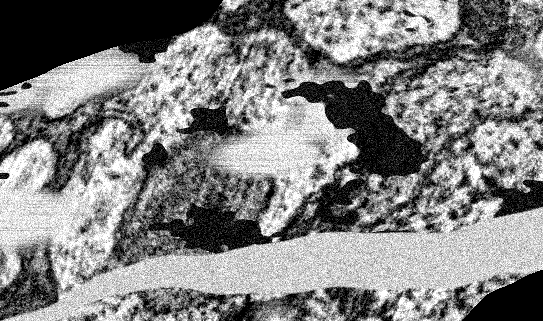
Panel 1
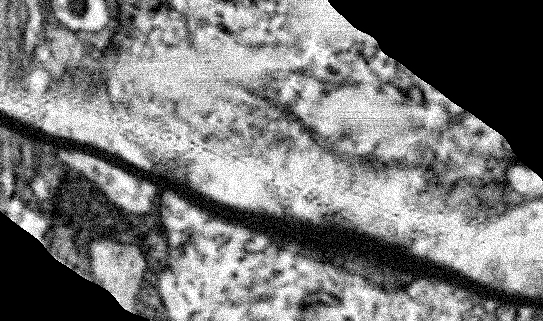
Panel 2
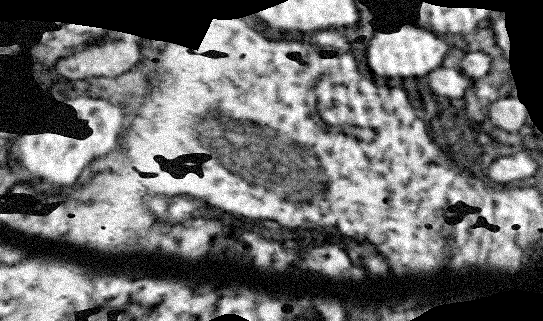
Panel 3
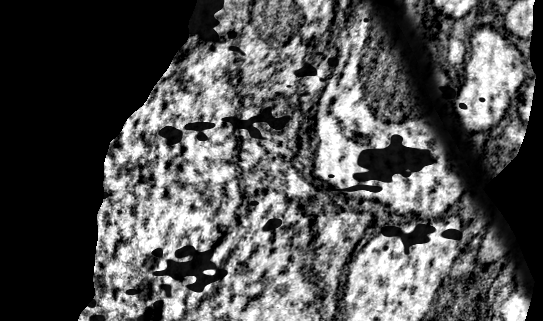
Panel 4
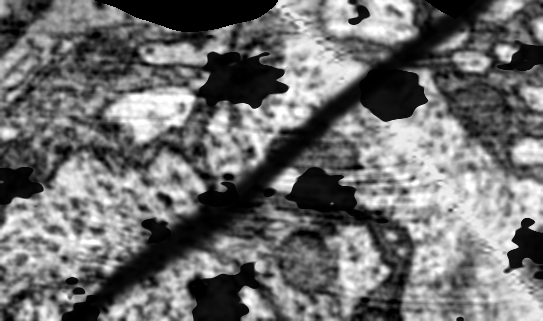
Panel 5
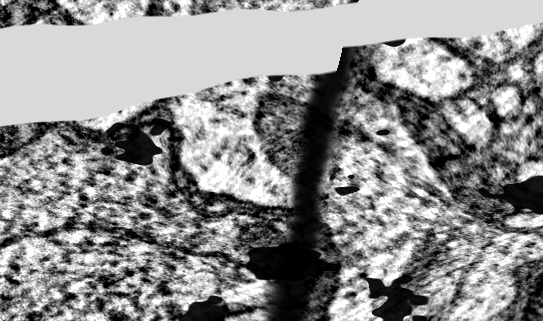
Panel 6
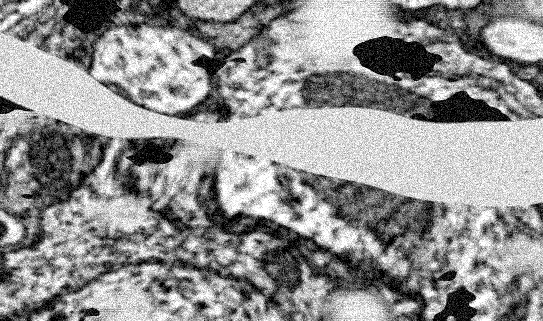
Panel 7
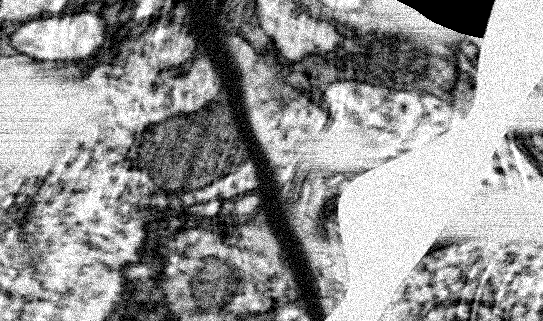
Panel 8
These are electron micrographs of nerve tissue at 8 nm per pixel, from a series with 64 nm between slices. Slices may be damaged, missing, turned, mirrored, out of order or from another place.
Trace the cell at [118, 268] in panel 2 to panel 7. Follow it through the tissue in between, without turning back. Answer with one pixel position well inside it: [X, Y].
[225, 3]

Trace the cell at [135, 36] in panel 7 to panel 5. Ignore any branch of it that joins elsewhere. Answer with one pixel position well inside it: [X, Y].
[144, 113]

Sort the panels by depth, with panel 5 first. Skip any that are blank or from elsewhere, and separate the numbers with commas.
5, 3, 6, 7, 4, 8, 2, 1

